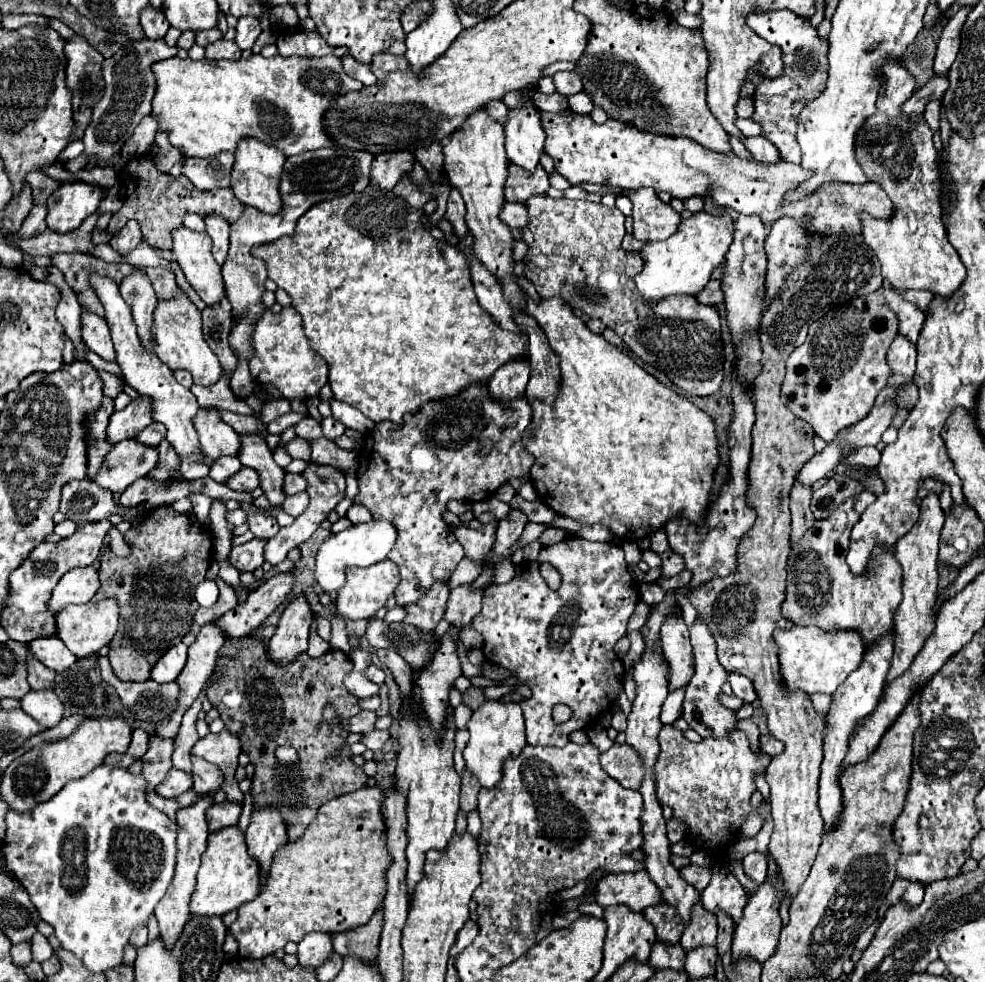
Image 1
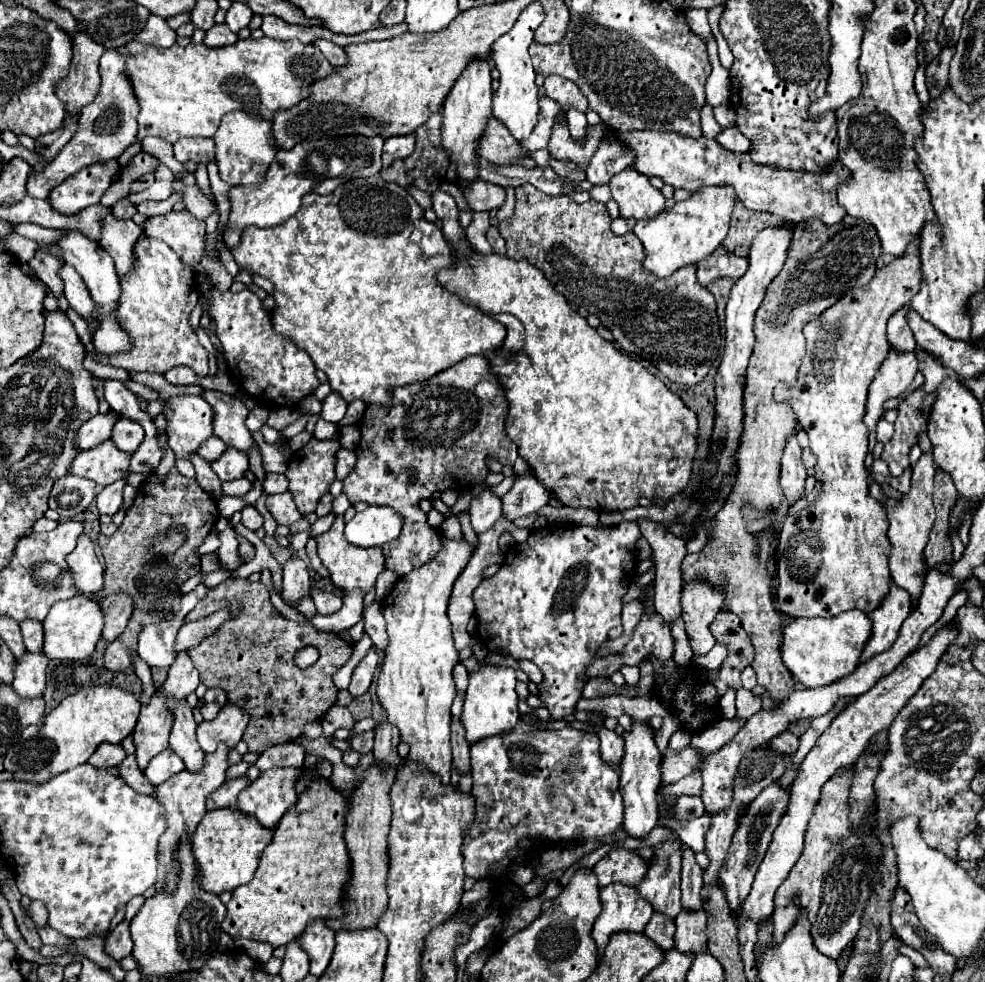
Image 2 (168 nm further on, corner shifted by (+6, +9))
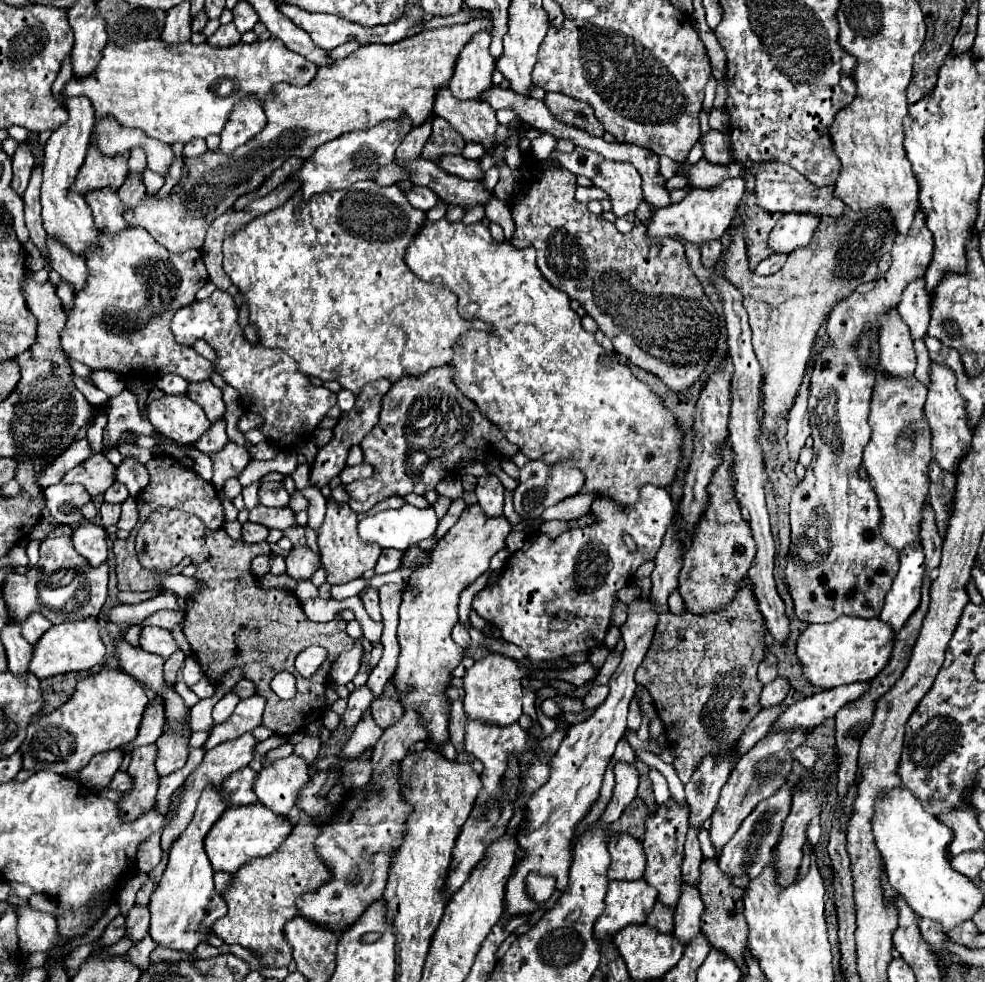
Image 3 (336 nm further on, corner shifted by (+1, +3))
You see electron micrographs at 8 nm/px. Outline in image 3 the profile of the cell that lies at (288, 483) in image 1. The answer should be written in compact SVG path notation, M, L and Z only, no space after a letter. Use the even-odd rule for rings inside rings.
M263 483L259 489L259 503L265 507L287 507L289 505L289 493L285 491L283 483Z

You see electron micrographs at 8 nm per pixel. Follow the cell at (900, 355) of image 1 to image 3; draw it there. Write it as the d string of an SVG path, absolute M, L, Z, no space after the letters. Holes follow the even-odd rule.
M915 279L913 283L909 283L909 287L905 287L901 303L897 305L897 311L901 313L901 319L909 325L913 339L919 339L927 333L929 307L931 297L925 291L925 279Z

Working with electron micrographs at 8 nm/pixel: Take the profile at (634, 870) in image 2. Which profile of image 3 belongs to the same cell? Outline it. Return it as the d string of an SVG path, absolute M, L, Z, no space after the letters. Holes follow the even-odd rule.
M617 833L609 839L609 853L611 853L611 867L609 879L625 879L635 881L641 879L645 873L645 853L641 841L631 837L629 833Z

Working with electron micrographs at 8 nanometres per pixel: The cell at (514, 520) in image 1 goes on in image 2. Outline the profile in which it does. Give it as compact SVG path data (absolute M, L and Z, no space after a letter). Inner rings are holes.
M526 473L518 477L512 489L502 497L502 511L508 521L516 521L518 517L538 513L544 505L548 505L550 493L542 487L542 483L534 477L534 473Z

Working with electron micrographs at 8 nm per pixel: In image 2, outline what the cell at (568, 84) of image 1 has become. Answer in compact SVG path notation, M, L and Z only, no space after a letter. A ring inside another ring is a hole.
M546 77L544 81L544 89L546 89L546 95L556 99L564 109L568 107L576 107L580 111L586 111L586 99L584 95L580 93L580 89L576 87L576 83L564 79L564 77Z

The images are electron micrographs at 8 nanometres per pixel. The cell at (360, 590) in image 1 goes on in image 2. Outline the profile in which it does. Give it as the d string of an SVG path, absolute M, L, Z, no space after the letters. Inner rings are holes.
M336 515L336 521L332 525L330 531L326 531L324 535L318 535L316 537L316 543L318 543L318 555L322 559L322 563L326 565L326 569L330 571L330 579L334 583L334 587L338 587L344 595L354 591L354 589L362 589L364 593L368 593L370 589L376 587L376 579L378 575L386 569L386 557L382 553L382 549L376 549L376 547L356 547L356 545L350 545L344 535L342 535L342 529L344 529L344 517L342 515Z

